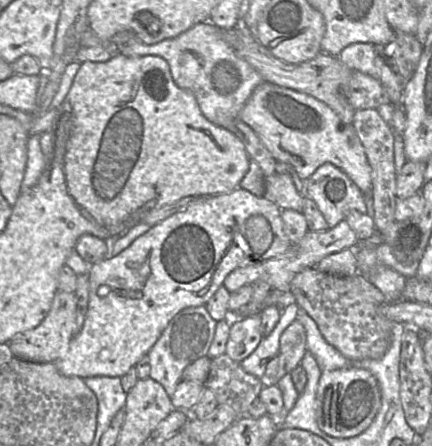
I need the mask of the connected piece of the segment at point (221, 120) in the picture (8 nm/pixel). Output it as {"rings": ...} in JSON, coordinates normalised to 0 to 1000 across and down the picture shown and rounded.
{"rings":[[[491,49],[458,52],[417,78],[382,87],[363,99],[340,101],[324,92],[301,70],[280,70],[255,90],[236,90],[211,63],[188,81],[188,105],[236,105],[269,128],[275,121],[301,128],[343,123],[370,126],[387,137],[405,188],[442,204],[470,258],[493,278],[523,289],[567,238],[586,204],[609,182],[604,168],[565,132],[553,128],[542,110],[519,87],[519,70]]]}

